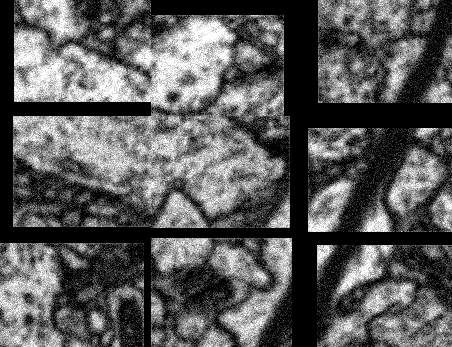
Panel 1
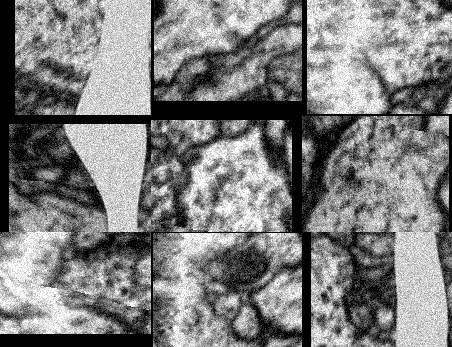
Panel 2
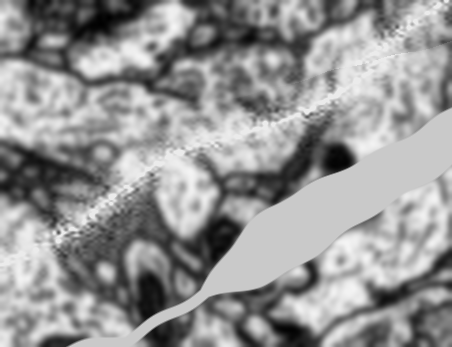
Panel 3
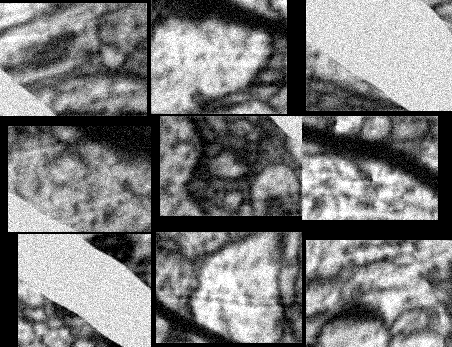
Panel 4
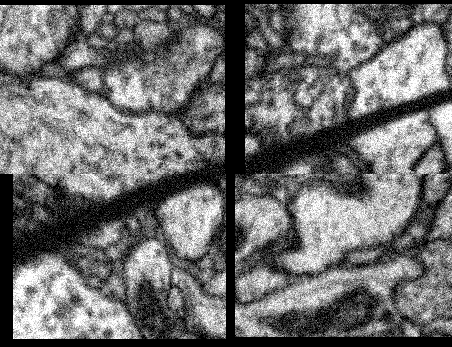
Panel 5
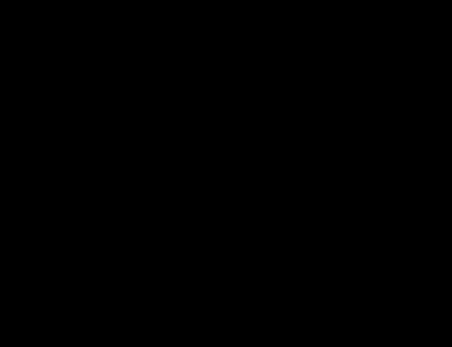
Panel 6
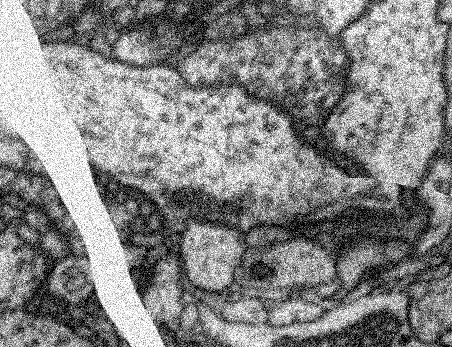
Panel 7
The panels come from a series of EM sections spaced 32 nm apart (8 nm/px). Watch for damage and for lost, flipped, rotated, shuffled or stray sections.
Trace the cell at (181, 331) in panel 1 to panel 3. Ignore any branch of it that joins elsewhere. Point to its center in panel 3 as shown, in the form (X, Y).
(230, 309)

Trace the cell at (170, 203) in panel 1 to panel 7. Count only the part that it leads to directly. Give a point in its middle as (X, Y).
(211, 253)

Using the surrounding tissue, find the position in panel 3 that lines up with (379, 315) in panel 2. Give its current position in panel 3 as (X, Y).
(99, 269)

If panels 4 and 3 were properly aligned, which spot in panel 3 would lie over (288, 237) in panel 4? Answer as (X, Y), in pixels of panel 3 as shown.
(395, 10)

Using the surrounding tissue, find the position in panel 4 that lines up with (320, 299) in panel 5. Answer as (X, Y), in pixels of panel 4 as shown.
(23, 45)

